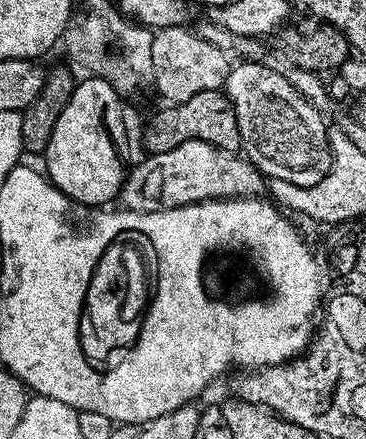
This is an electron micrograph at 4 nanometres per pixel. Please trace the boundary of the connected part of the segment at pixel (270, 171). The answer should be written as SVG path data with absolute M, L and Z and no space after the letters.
M240 62L233 72L227 73L222 85L232 108L236 111L240 148L243 155L255 164L257 170L265 177L280 178L286 182L296 183L300 187L310 187L322 179L329 169L330 151L328 146L329 125L324 124L321 109L315 108L309 100L282 74L270 70L262 62Z

